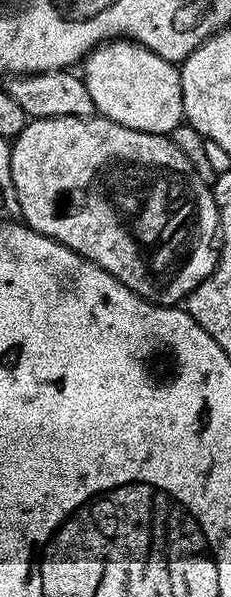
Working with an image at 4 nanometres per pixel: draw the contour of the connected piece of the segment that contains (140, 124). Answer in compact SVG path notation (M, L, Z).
M116 39L92 49L82 62L81 76L83 82L87 84L89 95L93 95L96 114L107 117L113 123L121 123L121 127L129 127L133 131L170 135L177 126L184 124L181 75L176 62L161 59L161 55L149 51L136 41Z

